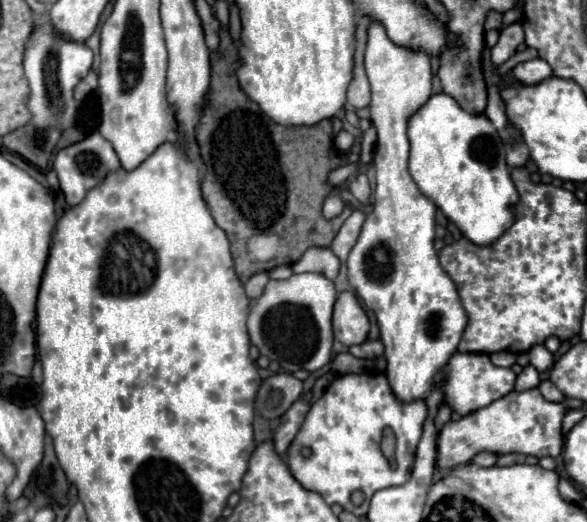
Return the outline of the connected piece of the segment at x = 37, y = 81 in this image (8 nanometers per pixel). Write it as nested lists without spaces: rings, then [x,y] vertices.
[[[40,20],[40,24],[36,26],[26,44],[26,54],[24,54],[24,70],[30,84],[30,96],[26,104],[32,116],[30,124],[34,128],[64,130],[72,124],[76,114],[76,100],[72,96],[74,86],[90,72],[92,58],[94,54],[86,44],[62,40],[46,20]]]

